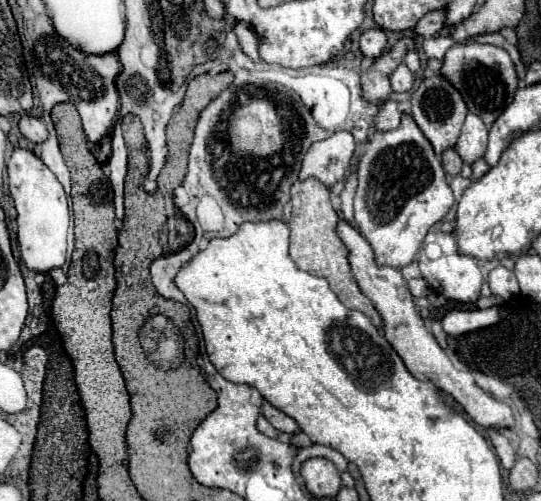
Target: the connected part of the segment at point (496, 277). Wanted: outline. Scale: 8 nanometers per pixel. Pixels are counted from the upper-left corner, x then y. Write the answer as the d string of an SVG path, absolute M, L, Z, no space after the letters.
M497 266L495 270L491 270L487 282L489 282L493 296L499 296L503 300L509 300L519 294L519 284L517 284L515 274L503 266Z

